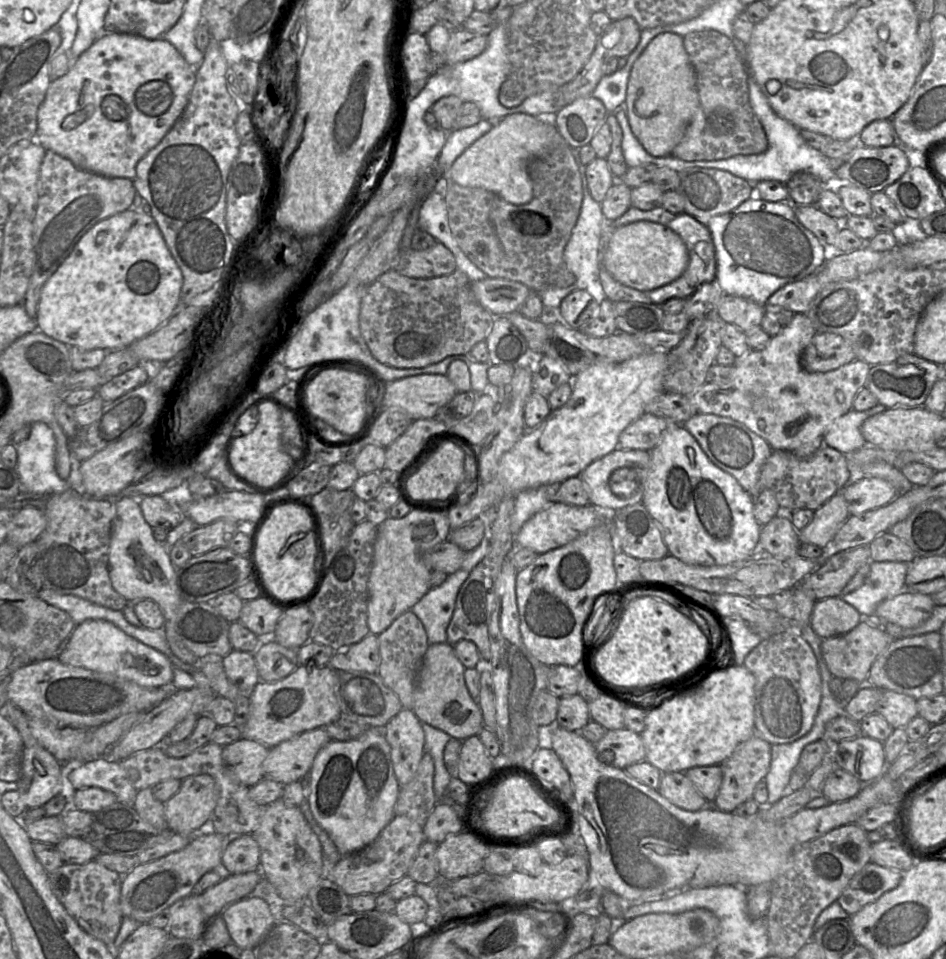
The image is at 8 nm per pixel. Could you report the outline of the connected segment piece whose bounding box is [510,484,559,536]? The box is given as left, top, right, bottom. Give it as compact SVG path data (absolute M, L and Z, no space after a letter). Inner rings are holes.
M547 484L527 489L516 494L514 512L511 517L510 529L515 536L523 524L541 510L555 501L559 484Z

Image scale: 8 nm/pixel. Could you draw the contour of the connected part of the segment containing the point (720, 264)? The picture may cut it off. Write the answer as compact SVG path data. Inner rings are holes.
M756 196L725 214L711 217L708 227L715 247L717 272L715 282L724 294L750 299L766 305L770 296L784 285L817 272L828 258L828 248L797 218L790 201L771 202Z

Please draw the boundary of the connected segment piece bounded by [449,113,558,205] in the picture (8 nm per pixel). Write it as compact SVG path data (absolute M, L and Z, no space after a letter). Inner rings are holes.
M524 113L508 115L454 161L449 180L460 186L491 191L513 205L529 203L533 198L529 163L548 152L549 141L557 131L556 125L543 122L539 117Z

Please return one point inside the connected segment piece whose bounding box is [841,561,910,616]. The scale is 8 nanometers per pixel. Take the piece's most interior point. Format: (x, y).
(885, 580)

